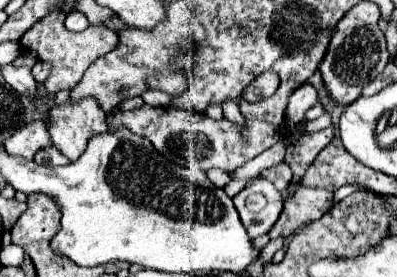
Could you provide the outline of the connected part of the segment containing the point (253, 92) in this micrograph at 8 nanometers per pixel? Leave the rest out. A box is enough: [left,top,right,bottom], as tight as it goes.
[244,71,280,101]

